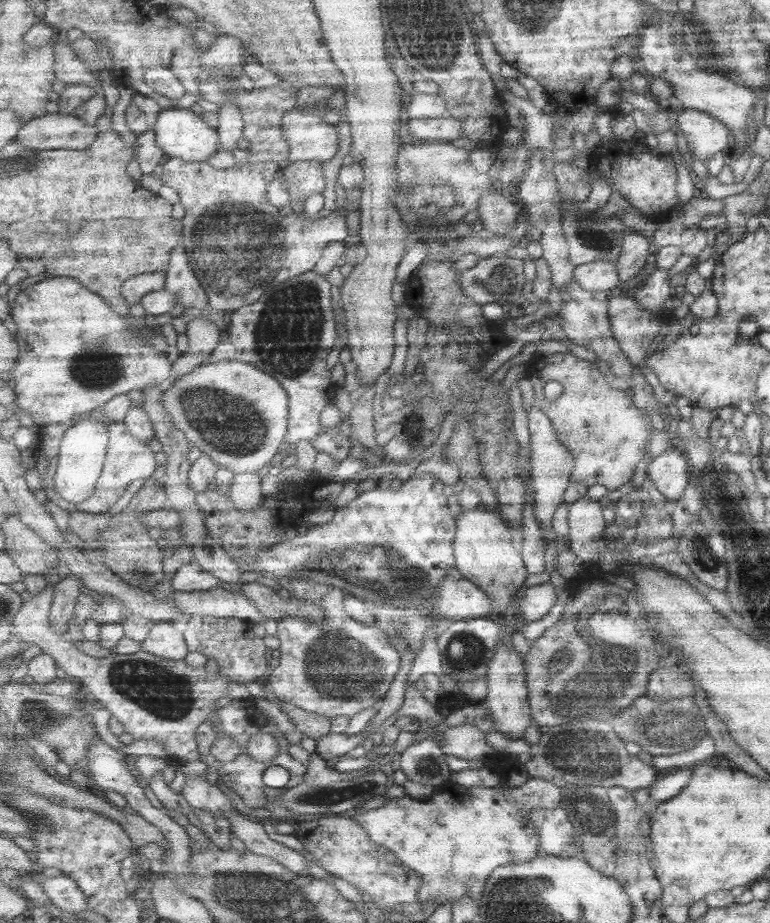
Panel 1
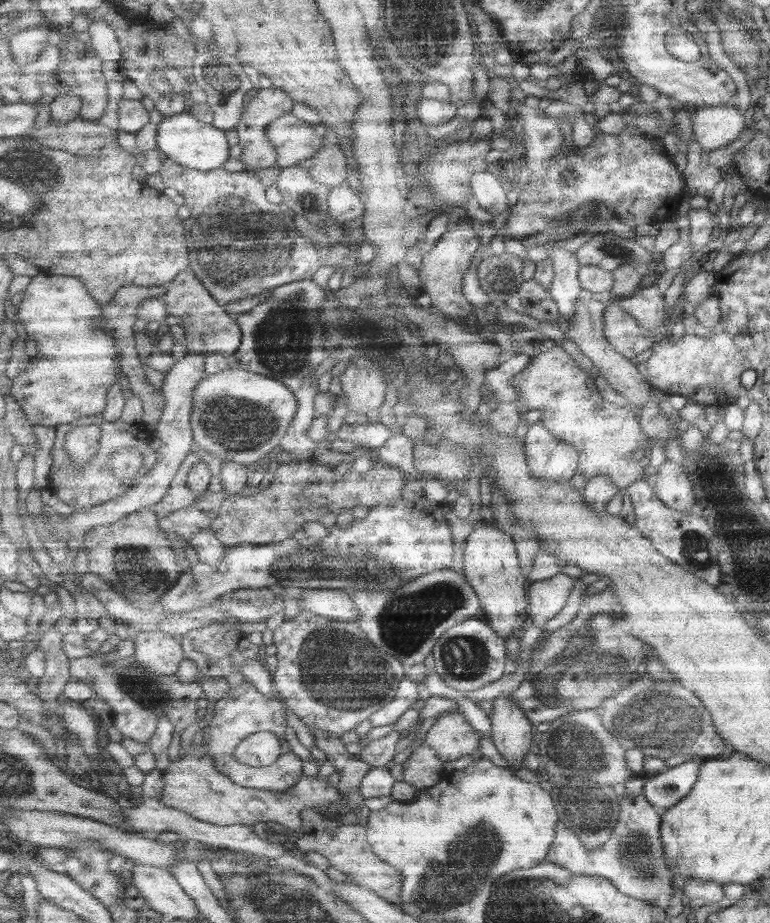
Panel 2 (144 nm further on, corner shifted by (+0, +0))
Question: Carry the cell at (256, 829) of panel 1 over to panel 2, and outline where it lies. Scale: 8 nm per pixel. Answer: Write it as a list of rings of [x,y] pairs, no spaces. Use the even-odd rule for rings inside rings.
[[[163,752],[163,754],[157,754],[157,766],[155,770],[151,770],[149,774],[145,774],[145,780],[143,780],[143,786],[141,786],[141,804],[137,806],[129,806],[127,802],[121,804],[123,808],[123,814],[125,814],[125,820],[127,824],[135,830],[135,832],[143,832],[143,834],[149,834],[149,832],[157,832],[157,834],[163,834],[163,832],[177,832],[181,834],[181,838],[185,842],[203,842],[205,846],[211,846],[211,850],[229,850],[229,852],[245,852],[245,854],[253,854],[253,856],[259,856],[263,860],[275,860],[275,858],[281,858],[285,852],[283,844],[279,844],[277,840],[261,840],[251,826],[245,826],[245,824],[231,824],[231,826],[217,826],[217,824],[209,824],[209,822],[201,822],[197,818],[193,818],[191,814],[183,812],[183,810],[177,810],[177,808],[169,808],[161,802],[163,798],[163,790],[165,790],[165,772],[167,768],[173,764],[169,754]]]

